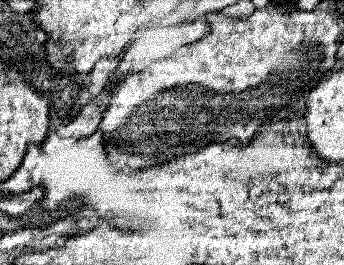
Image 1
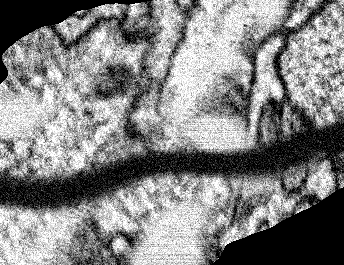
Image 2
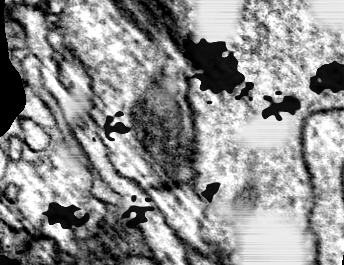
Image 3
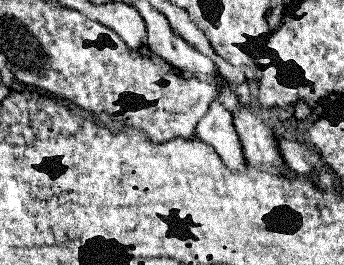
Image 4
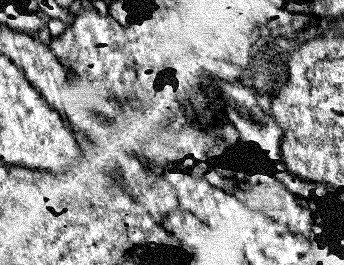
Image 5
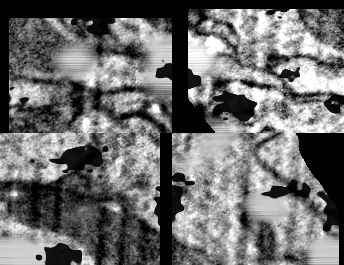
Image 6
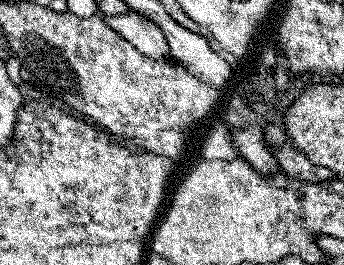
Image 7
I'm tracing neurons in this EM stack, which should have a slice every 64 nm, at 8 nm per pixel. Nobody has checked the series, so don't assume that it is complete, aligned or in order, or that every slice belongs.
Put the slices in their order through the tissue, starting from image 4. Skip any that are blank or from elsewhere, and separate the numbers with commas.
4, 7, 3, 1, 6, 2, 5

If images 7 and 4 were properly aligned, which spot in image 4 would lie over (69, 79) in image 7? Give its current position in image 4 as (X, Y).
(53, 70)

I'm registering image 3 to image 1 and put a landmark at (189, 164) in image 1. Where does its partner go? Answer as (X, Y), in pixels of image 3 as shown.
(206, 121)

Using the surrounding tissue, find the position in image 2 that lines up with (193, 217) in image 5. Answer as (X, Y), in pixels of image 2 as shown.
(157, 92)

